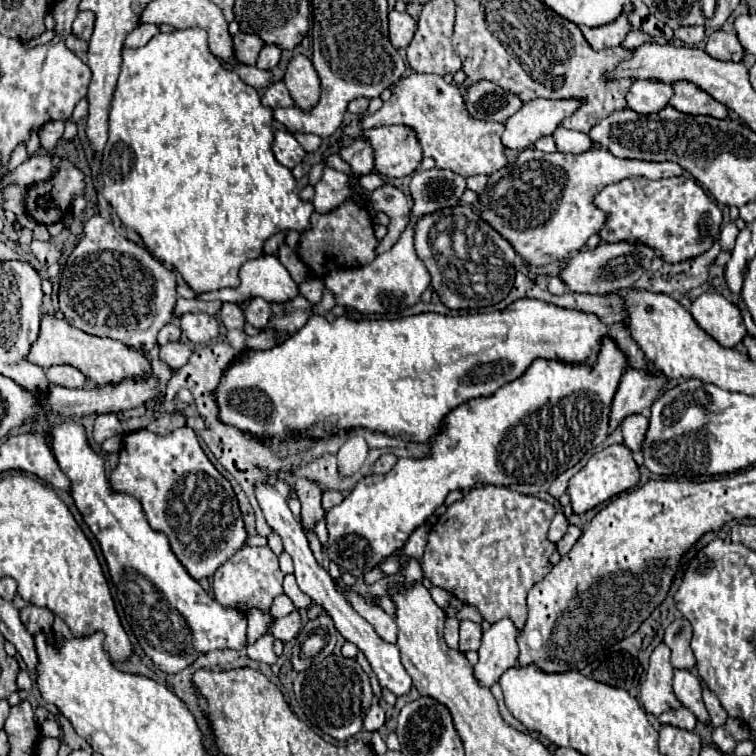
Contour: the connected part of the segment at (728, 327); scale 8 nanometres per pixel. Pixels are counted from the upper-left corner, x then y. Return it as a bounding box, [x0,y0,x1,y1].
[690,294,746,348]

